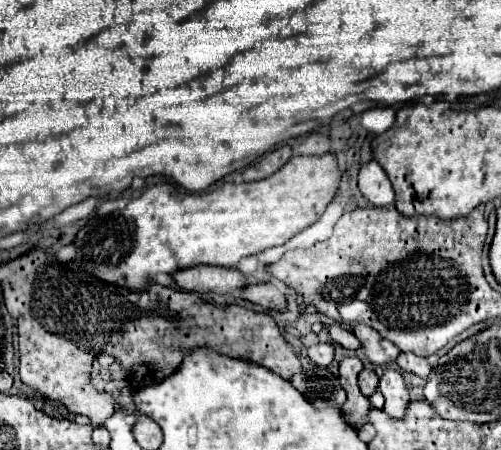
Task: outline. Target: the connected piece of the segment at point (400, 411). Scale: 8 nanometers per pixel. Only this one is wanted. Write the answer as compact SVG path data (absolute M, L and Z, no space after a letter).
M395 367L385 369L385 373L381 375L379 391L385 397L383 411L395 419L401 419L409 407L409 391L407 391L401 371Z

